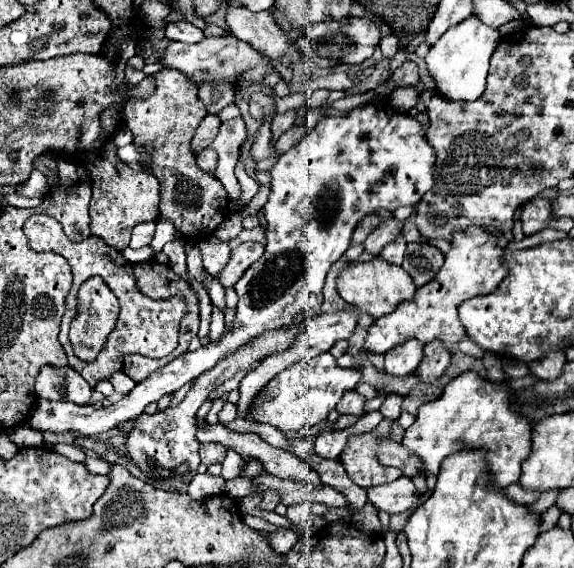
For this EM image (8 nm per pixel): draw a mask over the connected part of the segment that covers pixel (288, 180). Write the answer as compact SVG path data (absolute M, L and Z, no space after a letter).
M387 97L359 105L353 111L347 111L341 115L335 115L333 111L325 113L319 119L319 123L299 143L295 143L289 151L279 155L275 165L269 169L271 195L269 195L267 205L263 207L263 215L267 219L267 245L265 245L263 257L255 261L243 273L243 277L235 283L239 303L237 303L237 315L231 327L217 341L211 341L199 347L197 351L189 351L173 359L165 367L157 369L155 373L151 373L149 379L137 383L137 387L129 395L125 395L121 401L117 401L111 407L95 409L93 405L75 405L67 401L37 399L33 411L29 413L29 425L37 431L51 433L75 431L79 435L97 435L97 433L109 431L129 419L135 419L137 415L143 413L143 409L149 403L159 401L163 395L181 389L185 383L197 379L207 369L213 369L213 365L217 365L221 359L241 351L259 335L281 329L281 327L289 327L301 313L307 313L307 311L317 313L323 303L321 287L323 287L325 275L329 267L335 261L339 261L343 253L347 251L347 247L351 245L353 231L357 223L361 221L361 217L377 215L379 209L393 213L397 207L417 205L421 197L433 187L435 157L437 157L435 149L431 147L425 135L425 123L407 113L397 113L389 105Z

